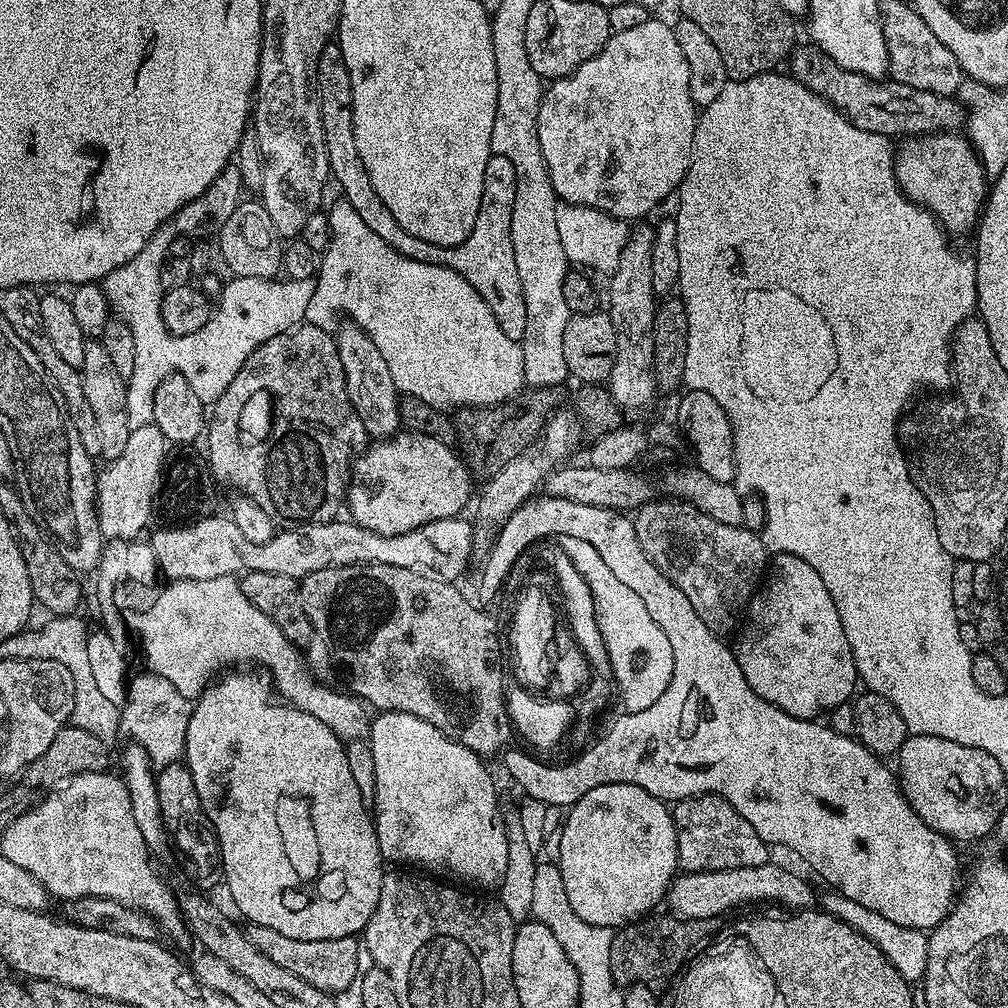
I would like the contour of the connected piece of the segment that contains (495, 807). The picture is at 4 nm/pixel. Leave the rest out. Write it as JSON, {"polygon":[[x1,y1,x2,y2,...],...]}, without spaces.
{"polygon":[[380,712,379,715,377,715,377,717,378,717,377,720,375,717,375,719,371,721,366,739,367,739,369,746,374,750,374,790,376,791,376,793,374,794,374,798,370,801,370,808,371,808,371,811,374,813,374,823,376,826,376,833,378,834,378,846,380,847,380,853,382,853,382,855,384,856,385,861,392,863,392,860,393,860,393,862,396,863,393,865,411,866,413,869,423,870,425,873,431,874,433,877,447,878,449,881,459,882,461,885,464,885,464,886,472,886,468,884,477,884,477,886,480,887,477,889,480,889,480,890,488,890,484,888,495,889,497,886,500,885,500,883,502,882,504,878,504,875,506,874,507,836,506,836,506,830,504,829,503,818,501,816,502,804,501,804,501,801,499,802,496,801,496,784,494,781,492,781,492,776,490,773,488,773,487,766,484,765,487,763,485,763,485,761,481,759,481,757,477,756,475,752,472,752,466,746,462,746,460,743,458,743,457,740,452,740,442,730,438,730,438,726,430,726,430,722,426,722,422,718,414,718,414,714,406,714,405,712]]}

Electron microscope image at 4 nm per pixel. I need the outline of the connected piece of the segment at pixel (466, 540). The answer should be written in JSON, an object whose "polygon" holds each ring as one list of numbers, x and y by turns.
{"polygon":[[213,514,202,518,201,520,193,520,191,522,181,523,179,526,168,526,172,528,160,528,153,534,150,539,150,545,153,548,153,554,156,556,156,563,159,571,168,575,169,581,176,581,180,579,208,579,208,578,222,578,223,576,236,576,245,572,265,572,266,574,286,574,286,578,294,578,301,581,305,576,314,574,314,570,326,570,327,568,337,568,338,566,350,566,351,564,385,564,386,566,402,566,406,570,414,570,415,572,426,572,430,576,437,576,440,580,447,580,449,582,459,581,459,576,463,574,468,568,468,559,473,559,474,553,472,548,473,525,460,516,451,516,450,518,442,518,438,522,430,522,421,528,410,530,406,534,394,534,387,536,386,534,374,534,374,530,366,530,359,528,357,524,352,523,348,518,337,518,326,522,325,524,298,524,295,526,285,527,283,530,277,531,275,536,270,538,270,542,250,542,249,539,242,535,242,530,238,530,238,526,234,526,234,522,227,515]]}

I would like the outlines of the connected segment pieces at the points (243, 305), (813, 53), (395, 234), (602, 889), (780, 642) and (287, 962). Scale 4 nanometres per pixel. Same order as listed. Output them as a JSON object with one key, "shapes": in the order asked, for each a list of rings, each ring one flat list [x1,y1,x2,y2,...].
{"shapes":[[[142,246,142,250,138,250,138,254,134,254,134,258,130,258,130,262,118,266,118,270,105,276,102,287,108,299,109,309,123,320,126,326,130,326,130,334,134,334,134,370,126,381,128,386,126,390,126,422,128,425,131,428,137,428,152,423,154,390,158,390,158,382,162,382,162,378,166,378,171,372,182,374,182,378,186,378,186,382,190,382,194,394,198,394,198,398,204,405,215,404,218,398,222,398,226,386,230,386,230,382,234,382,234,374,238,374,238,370,242,370,246,358,250,358,250,354,254,354,254,350,258,350,258,346,262,346,262,342,270,342,270,338,303,323,306,306,316,289,315,279,311,277,281,280,280,278,253,279,252,286,254,288,240,289,234,300,223,299,219,305,219,307,221,306,220,312,213,311,209,315,209,320,205,324,199,325,194,334,175,336,174,333,166,330,166,326,162,322,160,307,165,289,162,288,156,292,156,256,152,256,152,248]],[[797,47,791,53,791,75,823,100,831,102,848,117,849,122,858,126,858,130,870,130,889,138,912,138,928,136,931,132,954,132,965,127,964,105,956,98,930,94,930,90,914,90,914,86,906,86,891,78,871,80,868,76,846,70,821,48,807,47]],[[330,42,322,50,316,63,316,80,320,83,320,105,322,106,322,130,326,138,326,154,331,179,341,188,342,198,354,211,398,254,406,254,406,258,414,258,418,262,444,264,450,270,462,274,478,294,490,306,494,318,498,318,498,326,510,334,510,338,523,340,526,334,526,298,522,298,522,282,518,278,518,265,514,262,514,245,510,243,510,218,514,214,514,165,510,158,493,155,486,162,486,178,484,193,480,203,480,213,474,222,474,230,468,237,453,248,434,246,430,242,422,242,422,238,414,238,414,234,406,234,402,226,398,226,398,218,386,210,382,198,370,186,370,174,366,174,366,166,362,166,362,158,358,158,358,146,354,142,354,118,352,117,352,87,350,74,346,70,346,58,342,58,339,43]],[[603,784,586,790,586,794,567,809,558,835,561,840,558,863,562,883,566,885,566,898,570,898,574,914,578,914,582,922,590,922,590,926,619,930,625,924,647,917,653,911,651,908,667,897,678,875,676,827,669,805,642,790,642,786]],[[781,552,771,557,770,568,772,577,770,572,746,609,746,619,739,629,740,637,734,643,736,661,742,666,746,682,750,682,750,690,754,690,758,698,766,698,766,702,794,718,815,721,823,717,820,716,823,712,853,699,858,688,854,654,850,642,846,642,846,630,842,630,838,606,834,606,834,598,830,598,830,590,826,590,826,582,822,582,818,570,794,554]],[[248,924,246,928,250,942,270,958,277,966,290,970,290,974,298,974,302,982,310,982,310,986,318,986,318,990,333,994,346,990,350,982,358,976,358,950,362,947,356,936,346,938,322,938,321,940,303,940,302,938,286,938,286,934,278,934,278,930,270,930,270,926]]]}

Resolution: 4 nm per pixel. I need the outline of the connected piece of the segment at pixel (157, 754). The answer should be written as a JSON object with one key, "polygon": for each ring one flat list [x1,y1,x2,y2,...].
{"polygon":[[147,670,142,674,142,676,131,677,130,685,127,687,127,700,120,709,120,731,124,736,128,735,132,739,129,741,135,742,146,750,153,765,175,764,184,755,186,726,190,726,193,701,183,697,181,691,173,683,166,681,158,674]]}

